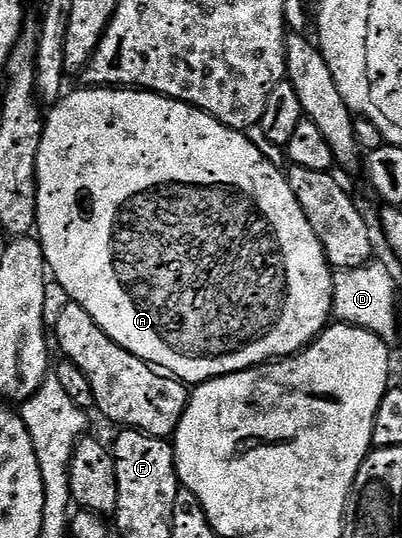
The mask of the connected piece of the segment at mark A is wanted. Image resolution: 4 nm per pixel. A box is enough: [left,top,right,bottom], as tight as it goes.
[36,86,334,386]

